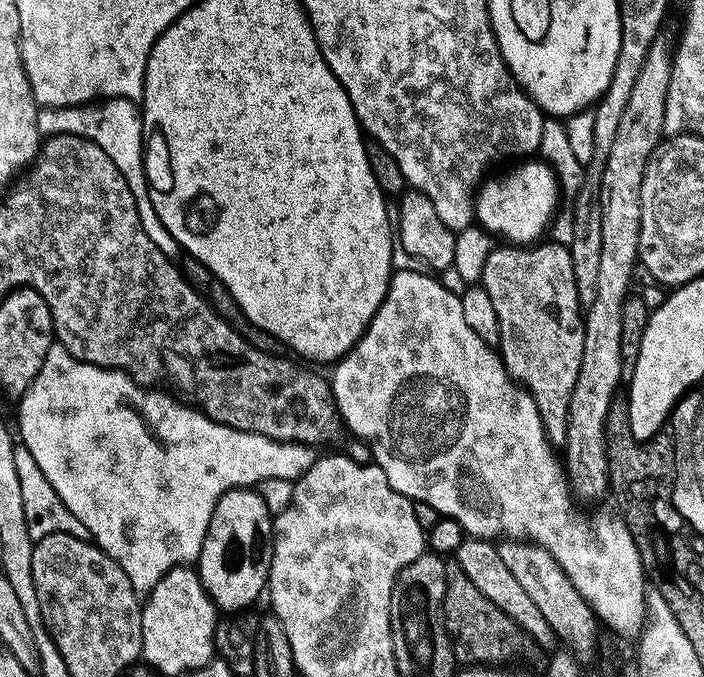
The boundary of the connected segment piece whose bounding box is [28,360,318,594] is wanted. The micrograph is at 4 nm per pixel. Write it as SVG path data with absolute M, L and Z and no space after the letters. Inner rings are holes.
M72 360L64 362L64 380L60 384L60 400L56 400L56 396L52 396L52 404L48 404L48 408L52 408L52 412L48 412L48 416L52 416L52 420L44 420L44 412L40 412L40 420L36 420L36 428L32 428L32 424L28 424L28 432L36 432L36 440L44 440L44 444L36 444L36 448L44 448L44 452L40 452L40 456L44 456L44 460L38 461L38 467L42 470L42 474L46 474L50 486L54 486L58 498L62 498L66 510L70 510L70 514L74 514L74 518L78 518L78 522L82 522L82 526L86 526L86 530L90 530L92 540L97 546L104 549L107 556L114 558L118 562L118 566L122 566L126 578L130 578L133 586L141 593L147 594L171 568L188 566L199 561L200 551L214 514L214 506L220 500L223 492L229 492L232 488L246 488L255 485L255 480L263 480L256 486L256 491L266 502L269 515L277 516L286 510L292 501L294 482L299 480L306 470L310 470L310 466L318 459L318 456L317 453L312 453L315 451L307 444L283 444L280 440L271 440L253 432L243 432L225 424L216 424L211 418L192 406L189 406L186 412L180 408L172 408L172 416L164 416L164 424L160 424L160 428L164 428L164 436L168 436L168 440L164 440L162 446L156 445L155 441L152 441L146 425L139 420L135 412L131 412L138 387L139 384L132 377L124 372L117 372L114 368L99 368L93 364L82 364ZM176 420L180 420L180 424L192 428L192 432L184 432L183 448L179 442L176 442L176 436L172 436L172 432L168 432L168 428L172 428L172 424L176 424Z

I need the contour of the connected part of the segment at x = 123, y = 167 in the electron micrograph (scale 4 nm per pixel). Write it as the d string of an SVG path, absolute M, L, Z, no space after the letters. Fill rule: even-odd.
M109 97L101 102L74 107L46 108L42 106L37 109L36 121L41 137L63 135L92 140L96 145L101 146L106 154L110 155L114 164L127 176L130 190L133 192L134 186L138 186L144 166L146 137L143 115L135 101Z

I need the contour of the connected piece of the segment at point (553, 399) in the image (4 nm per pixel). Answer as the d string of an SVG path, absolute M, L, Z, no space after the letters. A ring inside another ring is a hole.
M536 242L531 246L504 246L508 248L493 247L485 260L484 269L481 270L479 283L483 284L486 292L490 294L490 302L494 302L494 314L498 314L498 355L504 362L504 369L534 398L538 414L544 423L544 433L553 445L560 446L568 437L570 394L574 394L574 382L578 382L578 370L582 366L584 317L569 245L544 243Z

